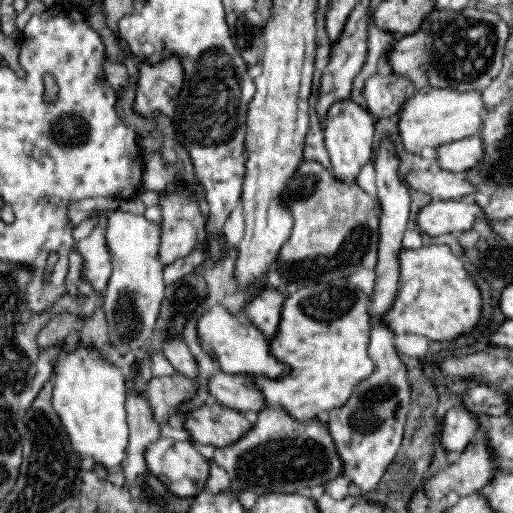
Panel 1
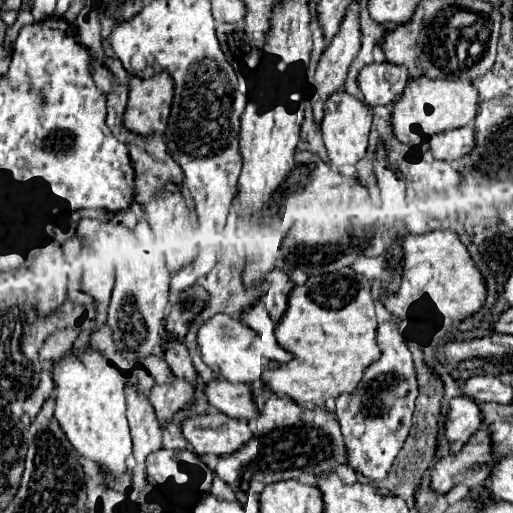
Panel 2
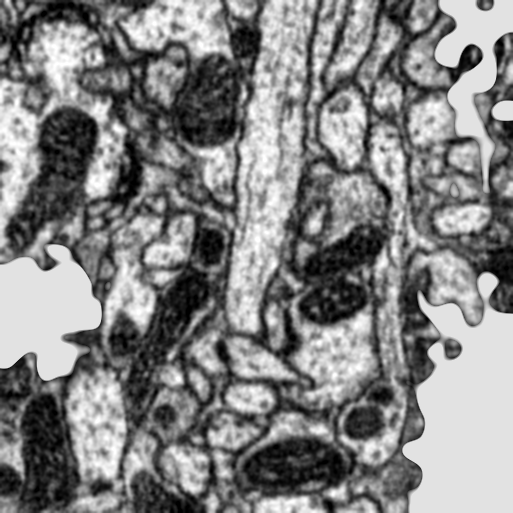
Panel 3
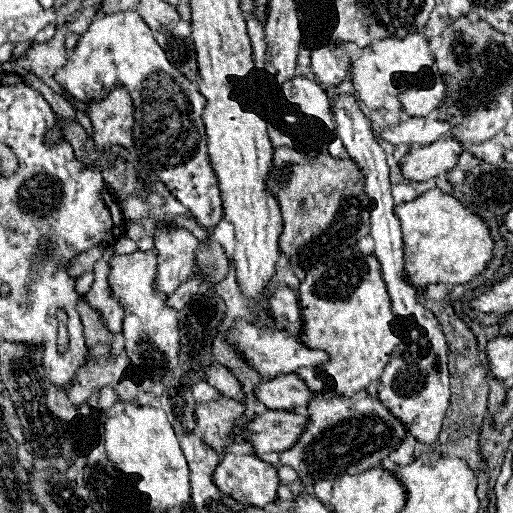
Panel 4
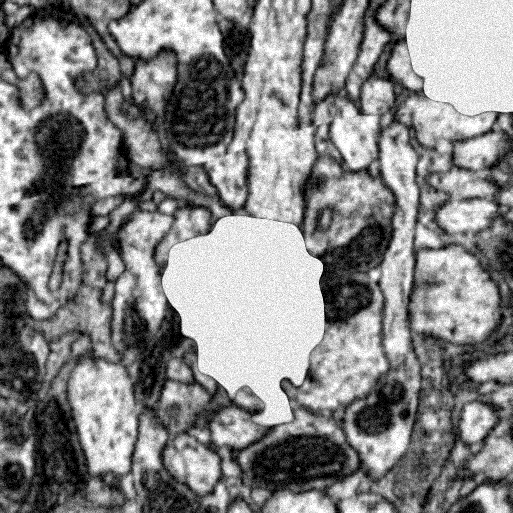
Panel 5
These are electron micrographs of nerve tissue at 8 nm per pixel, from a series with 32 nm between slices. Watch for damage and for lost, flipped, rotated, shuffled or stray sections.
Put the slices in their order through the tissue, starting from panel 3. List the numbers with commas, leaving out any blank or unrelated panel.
3, 5, 4, 1, 2

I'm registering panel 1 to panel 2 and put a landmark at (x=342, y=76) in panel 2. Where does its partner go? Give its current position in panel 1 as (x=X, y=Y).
(x=346, y=87)

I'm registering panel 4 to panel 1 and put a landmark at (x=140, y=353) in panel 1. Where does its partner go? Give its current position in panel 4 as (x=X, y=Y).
(x=175, y=384)

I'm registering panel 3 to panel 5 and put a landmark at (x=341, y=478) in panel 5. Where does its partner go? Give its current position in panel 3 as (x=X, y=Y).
(x=331, y=480)

